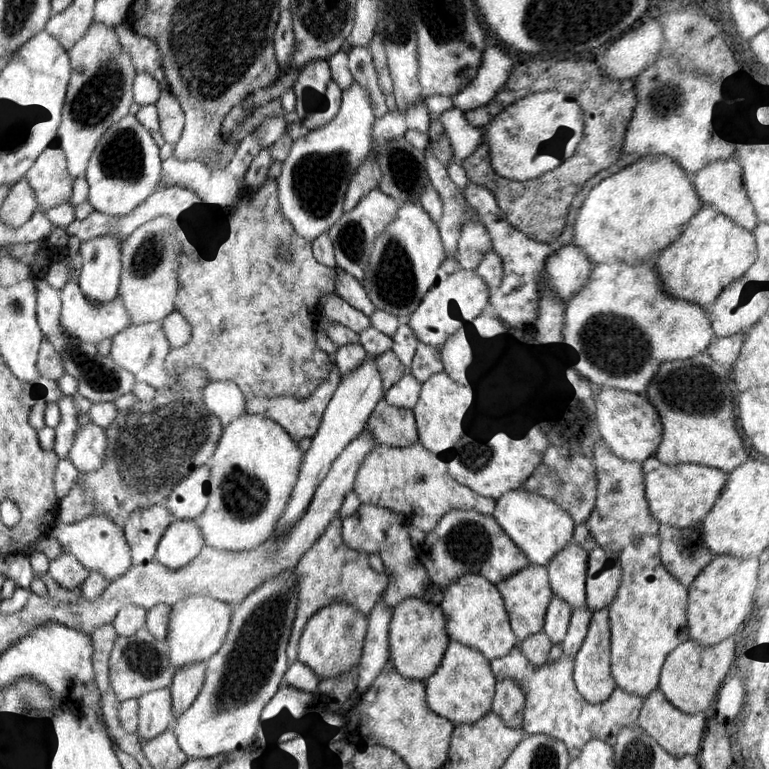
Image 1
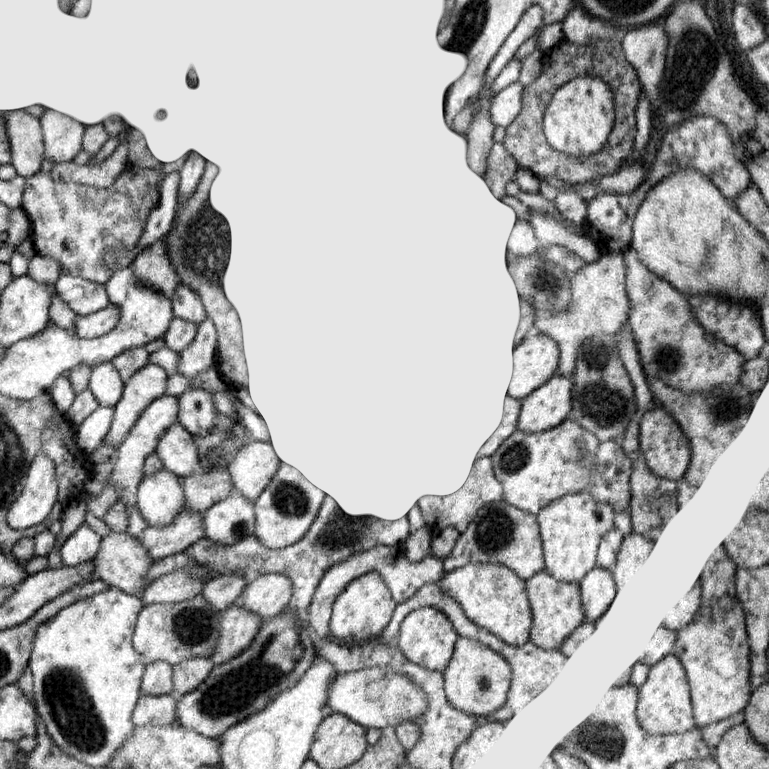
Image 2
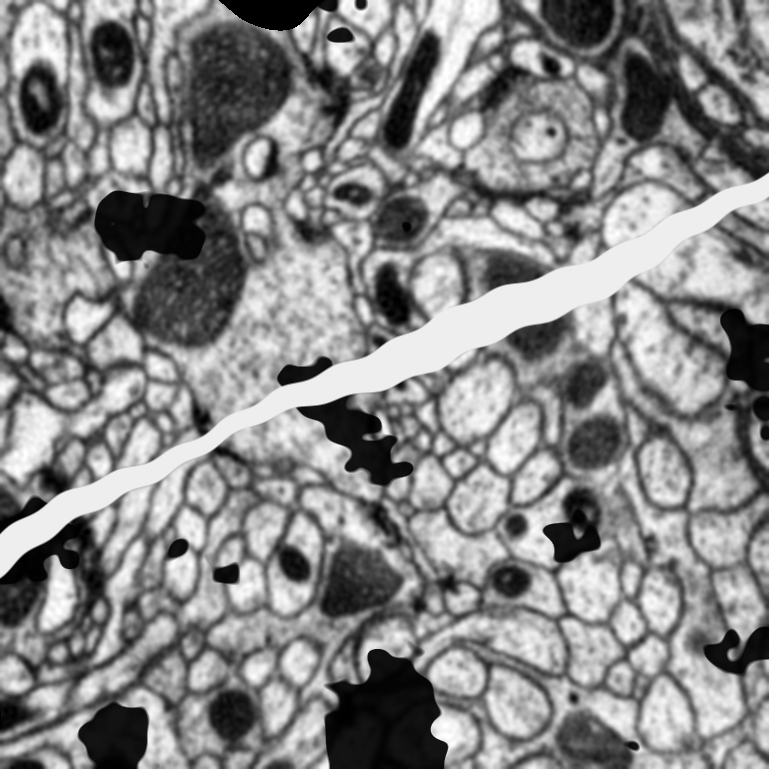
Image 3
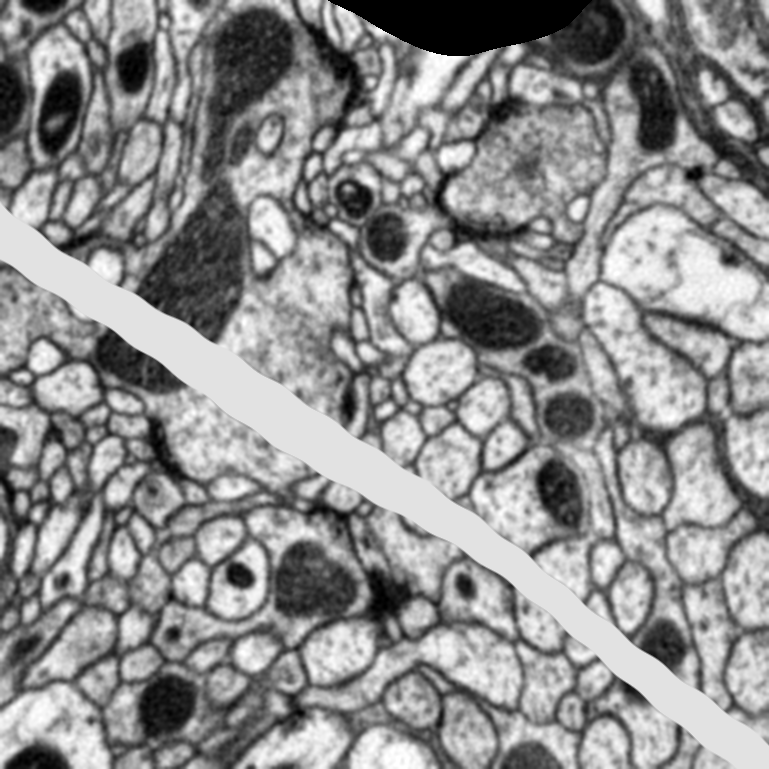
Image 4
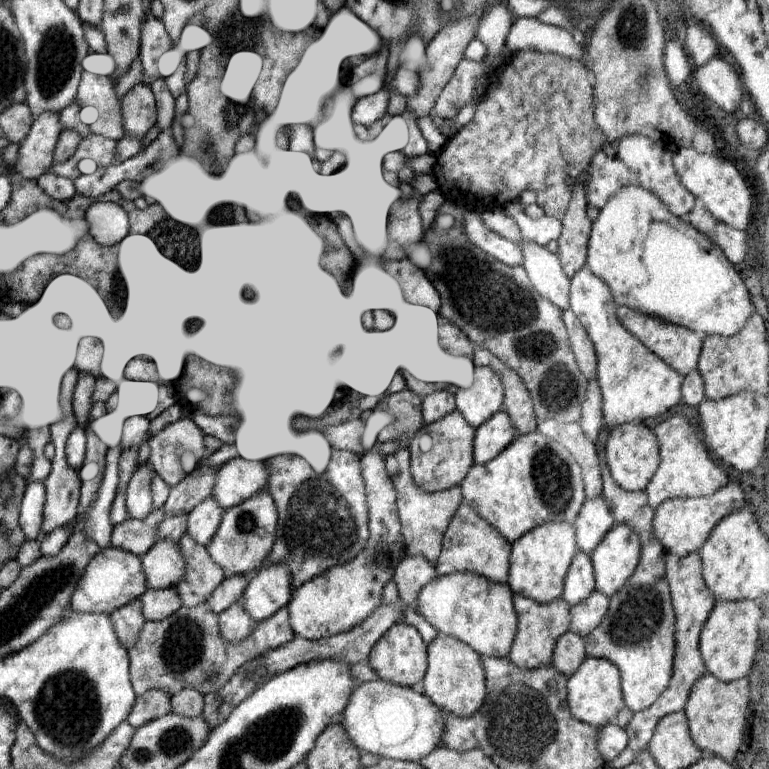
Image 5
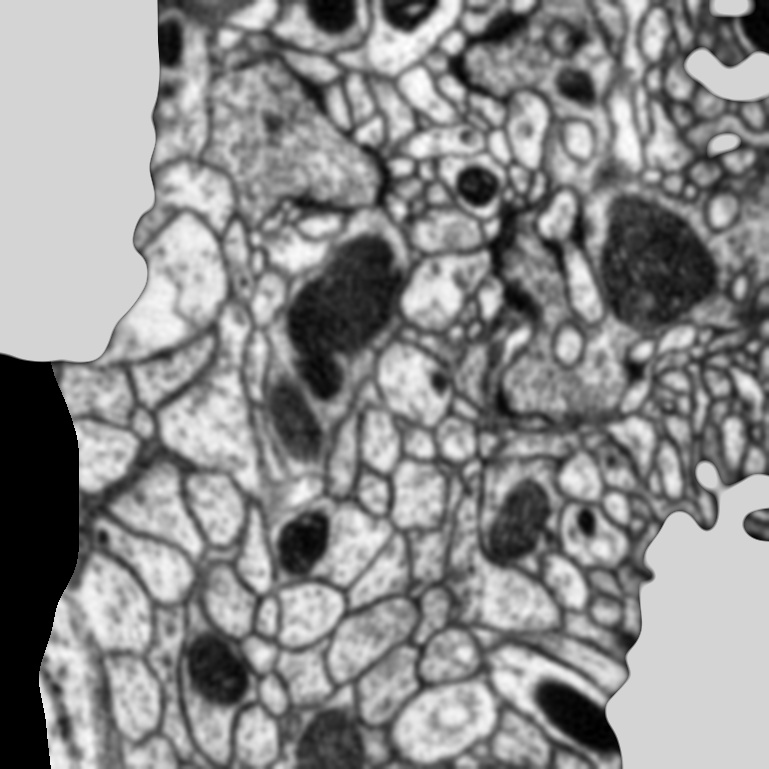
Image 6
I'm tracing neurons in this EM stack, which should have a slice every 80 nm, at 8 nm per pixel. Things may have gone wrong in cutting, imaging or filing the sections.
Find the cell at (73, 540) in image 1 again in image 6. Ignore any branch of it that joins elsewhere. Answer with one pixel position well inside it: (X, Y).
(666, 459)

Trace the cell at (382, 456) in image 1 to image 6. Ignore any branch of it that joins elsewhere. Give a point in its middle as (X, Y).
(428, 549)

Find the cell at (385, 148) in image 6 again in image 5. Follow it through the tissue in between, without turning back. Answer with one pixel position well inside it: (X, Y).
(437, 65)

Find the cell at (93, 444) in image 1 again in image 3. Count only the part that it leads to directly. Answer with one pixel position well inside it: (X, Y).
(190, 526)

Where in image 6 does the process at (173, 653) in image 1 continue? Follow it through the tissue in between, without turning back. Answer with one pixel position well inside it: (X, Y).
(568, 584)

